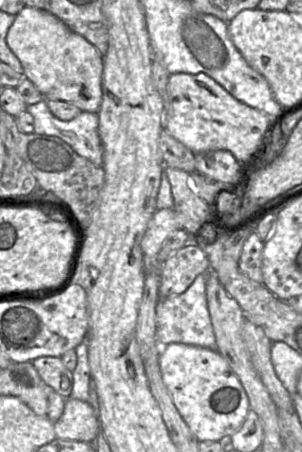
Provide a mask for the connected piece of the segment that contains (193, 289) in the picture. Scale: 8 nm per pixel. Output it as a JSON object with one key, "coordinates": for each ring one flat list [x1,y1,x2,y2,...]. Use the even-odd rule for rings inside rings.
{"coordinates":[[207,272,199,274,181,294,159,298,156,305,156,338,159,345,183,343,217,350,206,301]]}

